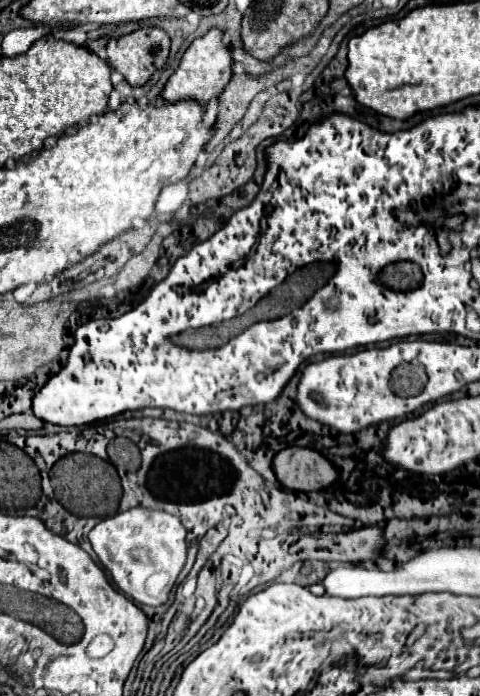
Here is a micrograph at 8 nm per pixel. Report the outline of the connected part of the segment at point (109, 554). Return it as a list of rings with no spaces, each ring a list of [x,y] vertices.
[[[131,508],[103,518],[89,534],[95,554],[111,572],[113,582],[137,604],[161,606],[167,602],[171,588],[187,560],[185,526],[173,514],[161,510]]]

